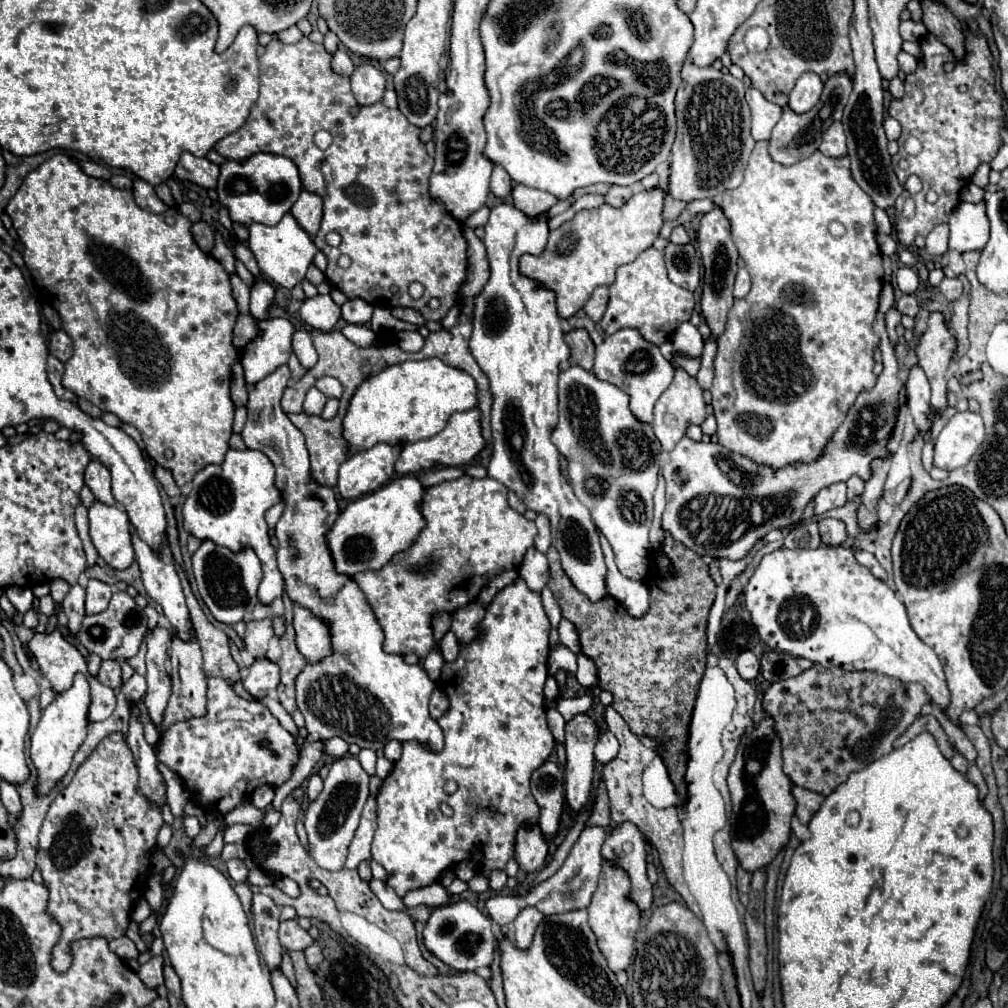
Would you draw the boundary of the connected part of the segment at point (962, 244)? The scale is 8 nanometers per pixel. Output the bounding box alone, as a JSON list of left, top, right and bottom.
[950,204,988,252]

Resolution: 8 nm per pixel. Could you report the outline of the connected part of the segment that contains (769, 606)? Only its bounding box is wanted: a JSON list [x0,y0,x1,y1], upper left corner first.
[744,544,950,710]

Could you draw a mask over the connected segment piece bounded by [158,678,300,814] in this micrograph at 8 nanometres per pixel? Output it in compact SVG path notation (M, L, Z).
M208 678L208 706L204 718L190 718L172 724L158 742L158 760L176 772L192 794L192 800L206 812L228 814L236 806L252 804L252 794L258 786L282 786L294 772L300 758L294 736L282 728L278 718L258 700L238 696L222 678Z

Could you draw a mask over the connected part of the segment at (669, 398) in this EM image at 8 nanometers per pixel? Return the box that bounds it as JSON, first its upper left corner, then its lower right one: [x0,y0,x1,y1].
[652,368,706,452]

